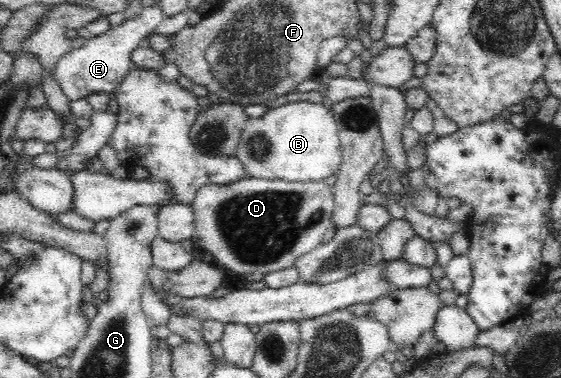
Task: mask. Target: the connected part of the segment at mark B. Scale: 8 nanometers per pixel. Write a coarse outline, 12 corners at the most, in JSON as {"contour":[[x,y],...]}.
{"contour":[[300,101],[250,118],[250,178],[322,183],[343,155],[331,110]]}

